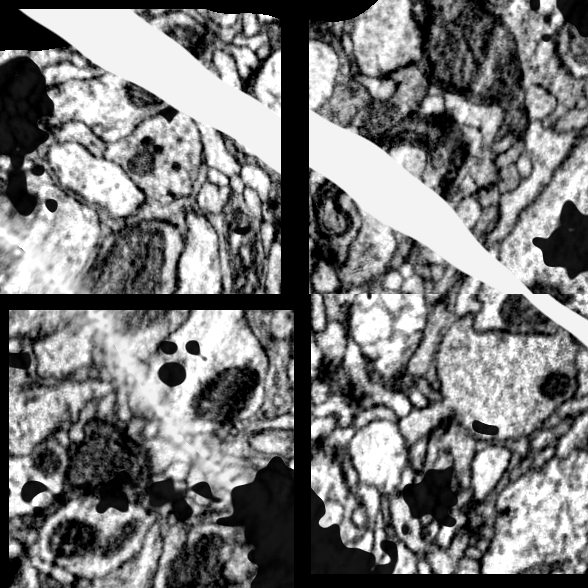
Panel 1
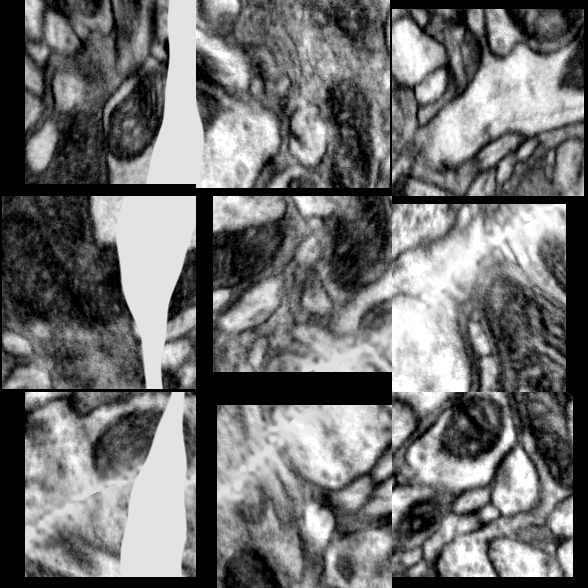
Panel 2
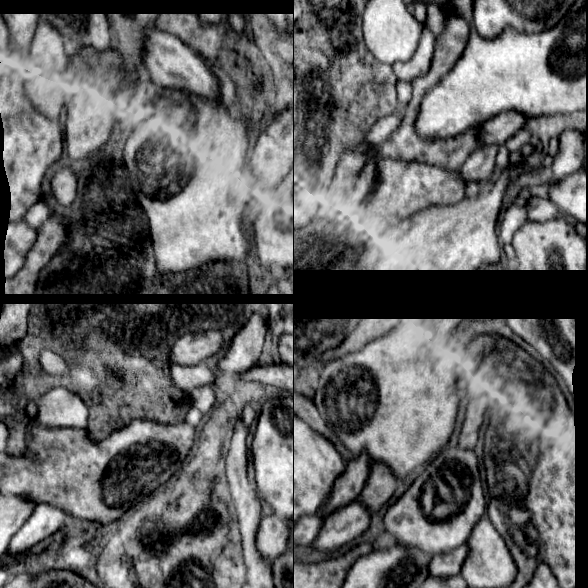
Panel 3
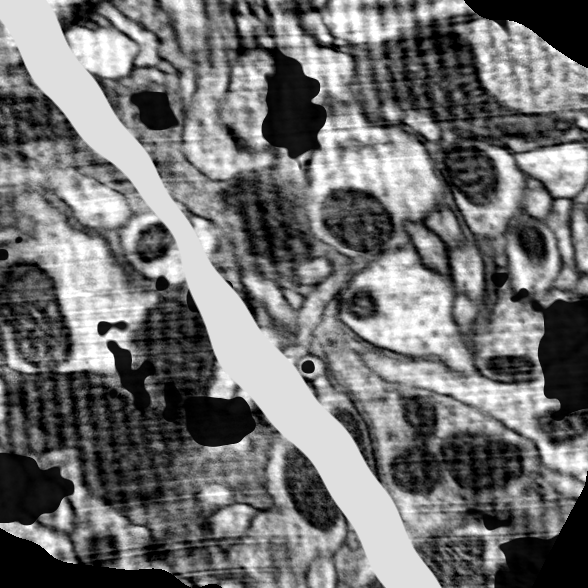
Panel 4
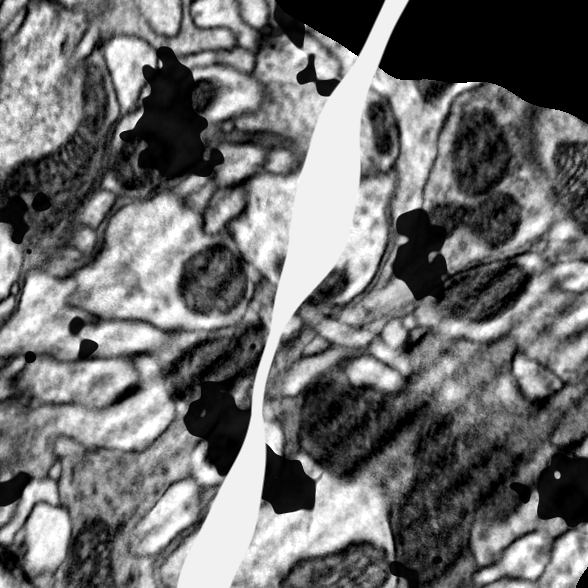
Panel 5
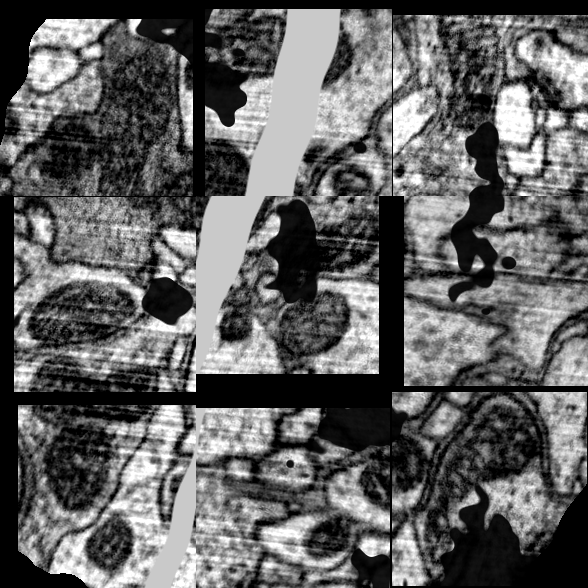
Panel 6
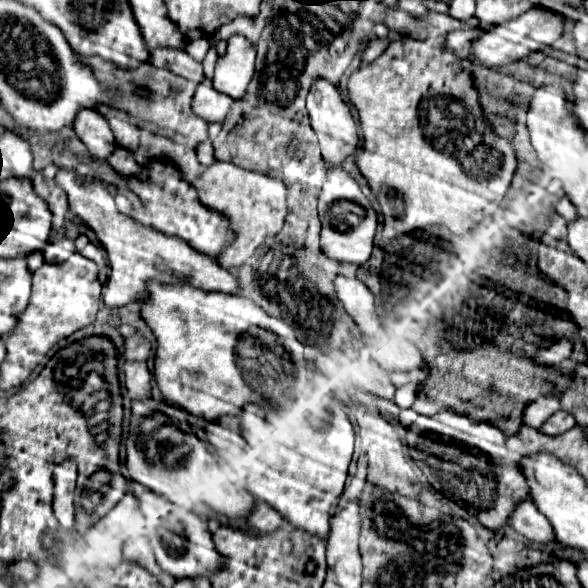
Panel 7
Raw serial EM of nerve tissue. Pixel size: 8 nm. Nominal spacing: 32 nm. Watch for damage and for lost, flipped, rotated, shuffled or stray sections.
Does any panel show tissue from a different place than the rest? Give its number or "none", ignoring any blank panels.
1

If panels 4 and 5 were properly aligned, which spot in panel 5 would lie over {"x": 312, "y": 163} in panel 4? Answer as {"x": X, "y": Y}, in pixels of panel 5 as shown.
{"x": 155, "y": 321}

